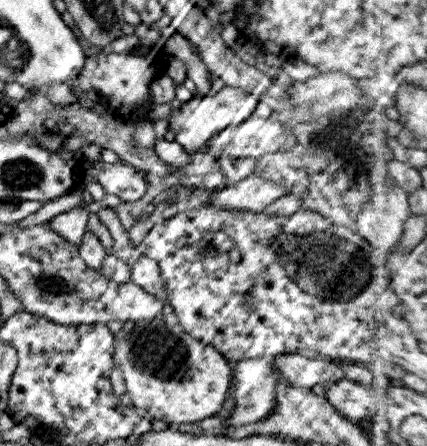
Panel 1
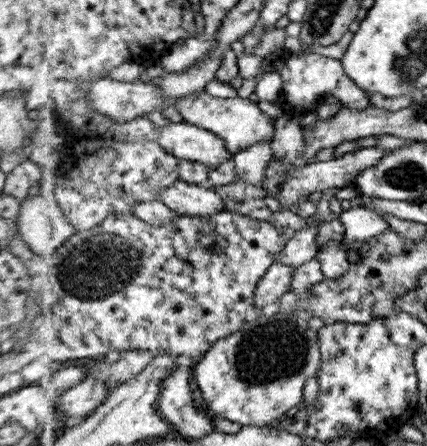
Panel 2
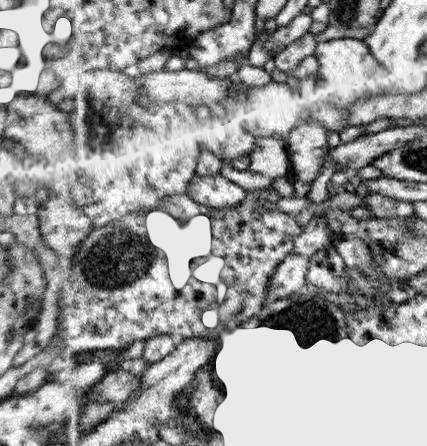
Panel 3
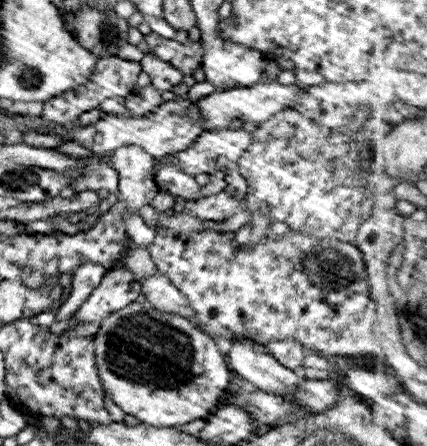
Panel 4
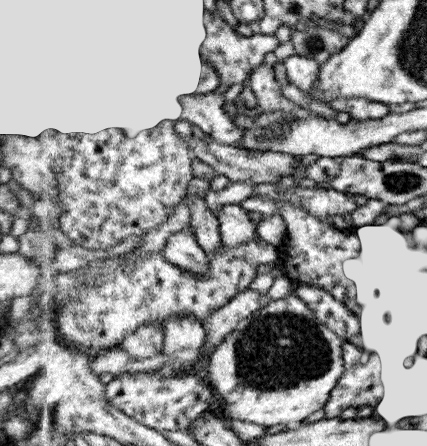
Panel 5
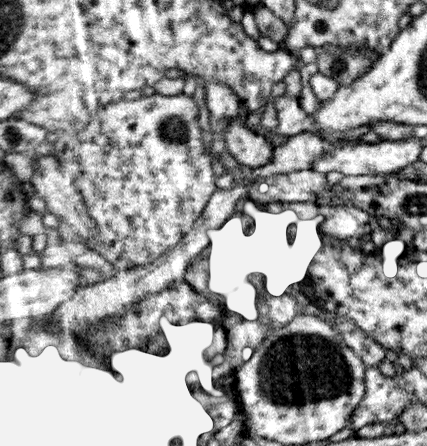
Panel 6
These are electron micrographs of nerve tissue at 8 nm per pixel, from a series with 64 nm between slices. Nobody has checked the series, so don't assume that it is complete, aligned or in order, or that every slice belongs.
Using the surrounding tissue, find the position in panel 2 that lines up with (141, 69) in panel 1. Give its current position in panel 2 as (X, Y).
(285, 69)

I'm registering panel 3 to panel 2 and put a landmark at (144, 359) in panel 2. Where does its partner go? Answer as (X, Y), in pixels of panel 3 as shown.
(166, 349)

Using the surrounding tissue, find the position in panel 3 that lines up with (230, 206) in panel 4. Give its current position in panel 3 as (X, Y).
(213, 194)

